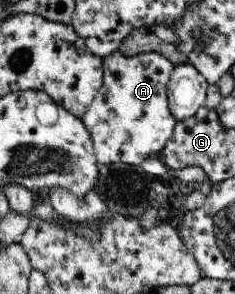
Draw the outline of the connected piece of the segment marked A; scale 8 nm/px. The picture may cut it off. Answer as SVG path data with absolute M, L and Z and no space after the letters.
M116 51L103 58L104 83L82 116L83 123L90 131L93 149L100 164L142 164L148 155L160 153L176 128L175 118L170 112L167 94L168 82L175 66L157 52L136 54L128 57Z

